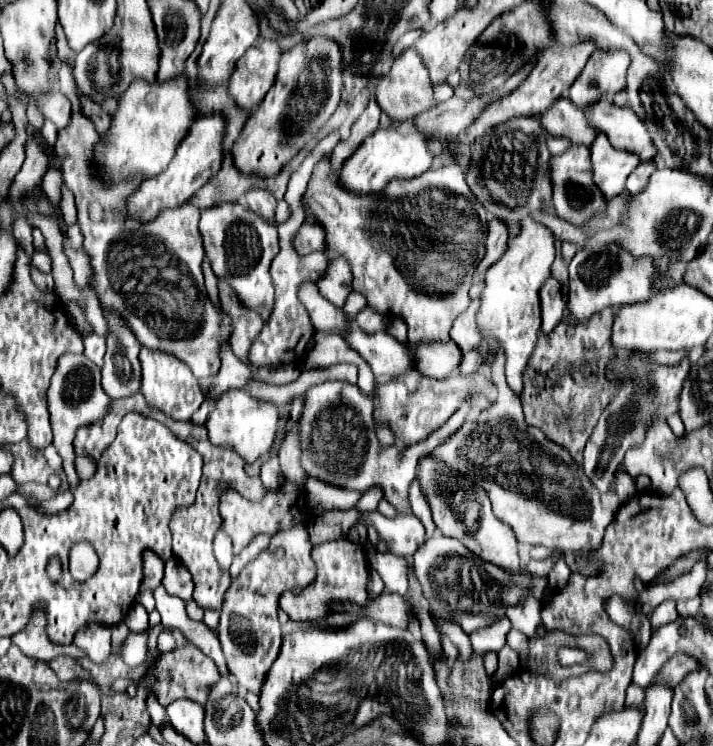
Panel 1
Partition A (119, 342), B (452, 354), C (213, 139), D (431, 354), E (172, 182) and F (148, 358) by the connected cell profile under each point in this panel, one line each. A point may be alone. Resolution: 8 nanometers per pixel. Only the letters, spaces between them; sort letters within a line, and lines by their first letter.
A
B D
C E
F

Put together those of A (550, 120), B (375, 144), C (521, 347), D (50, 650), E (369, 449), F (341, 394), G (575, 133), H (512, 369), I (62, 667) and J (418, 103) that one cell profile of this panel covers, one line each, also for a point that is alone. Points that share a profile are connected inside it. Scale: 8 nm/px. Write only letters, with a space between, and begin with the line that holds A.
A G
B
C H
D
E F
I
J

